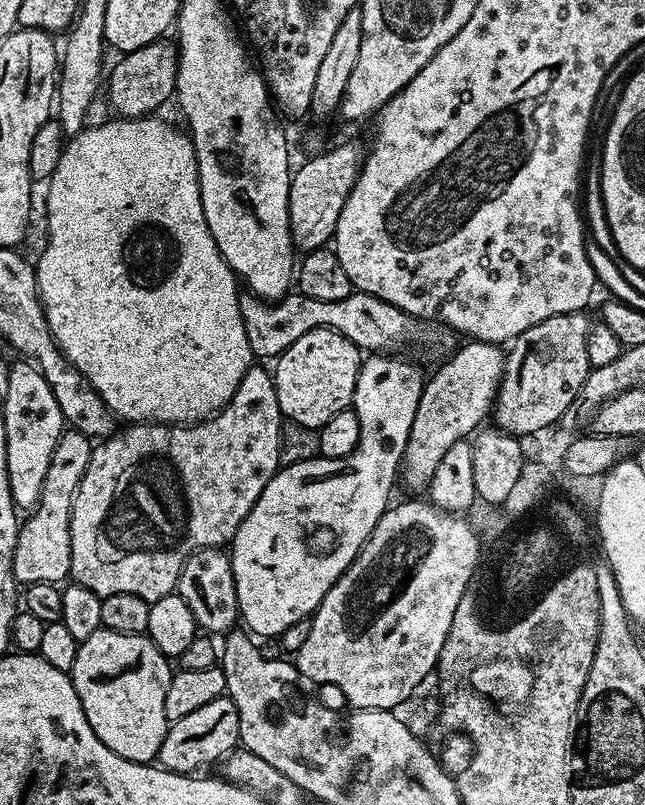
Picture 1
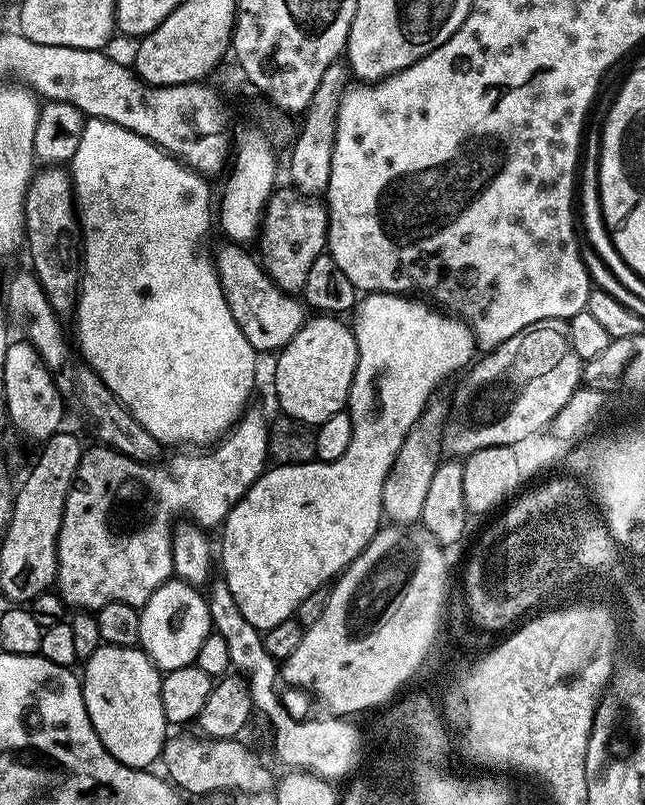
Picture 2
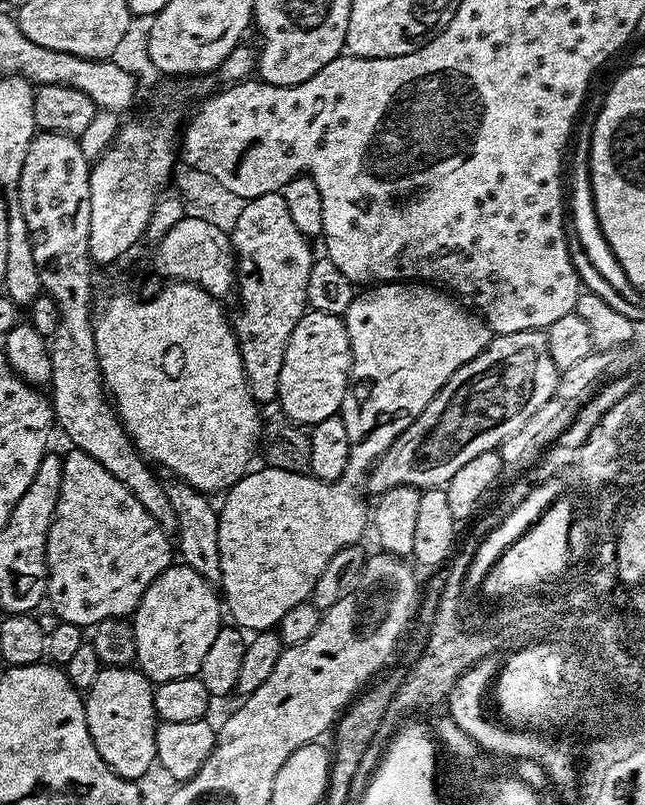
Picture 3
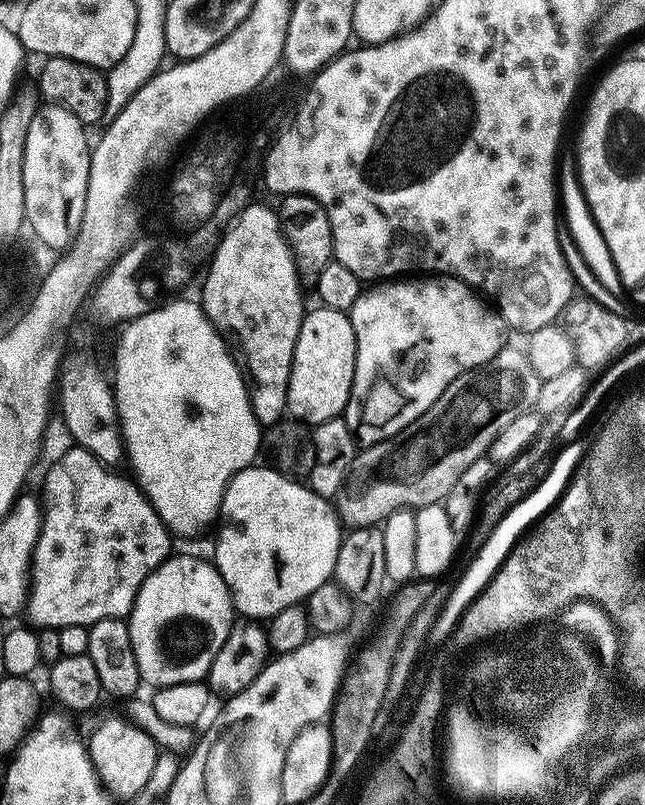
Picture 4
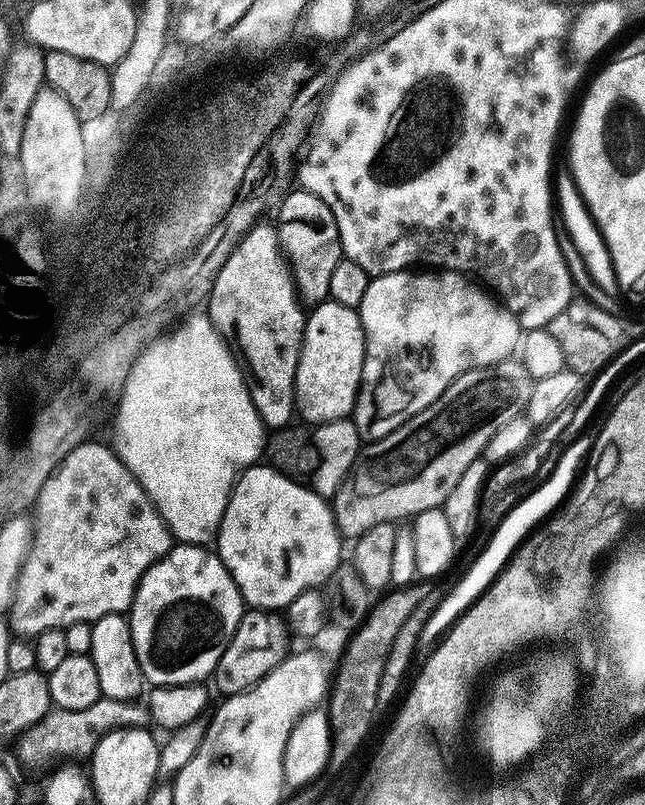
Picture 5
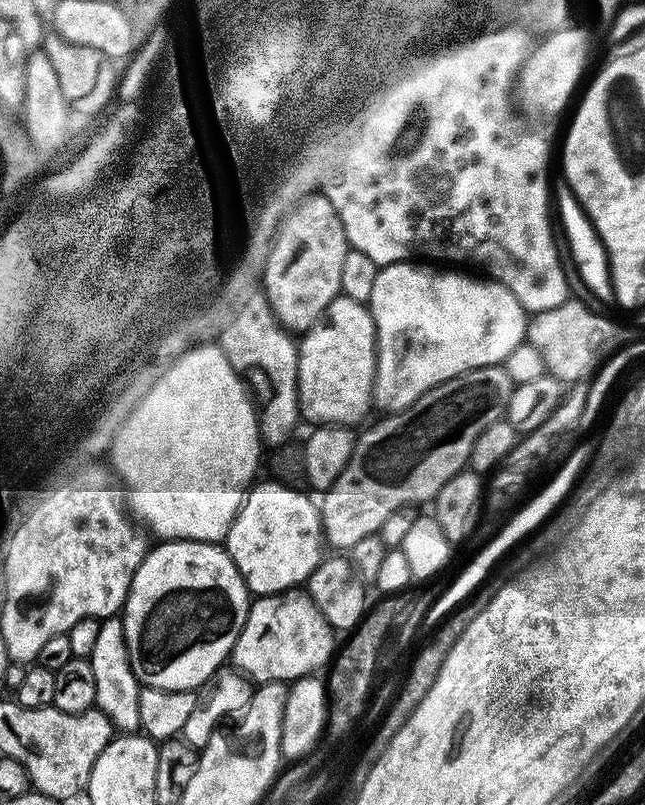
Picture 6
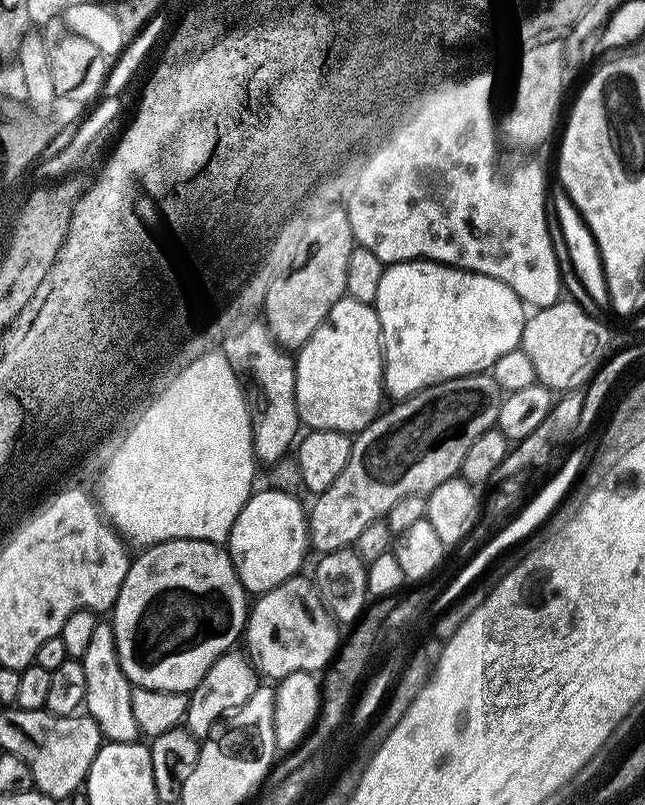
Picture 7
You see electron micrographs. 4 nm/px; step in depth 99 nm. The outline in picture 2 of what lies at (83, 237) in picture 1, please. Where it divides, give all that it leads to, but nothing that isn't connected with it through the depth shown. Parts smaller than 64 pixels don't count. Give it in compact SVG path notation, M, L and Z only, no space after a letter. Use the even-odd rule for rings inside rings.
M88 118L84 121L84 129L82 130L82 138L78 141L78 150L74 150L74 158L70 162L70 175L72 178L72 195L76 202L76 211L78 213L78 224L82 232L82 275L80 278L80 291L76 298L76 306L74 309L74 321L76 320L76 340L80 343L80 352L85 361L100 375L102 382L106 382L106 386L114 393L123 404L128 407L130 415L140 423L143 428L150 430L150 434L154 434L154 438L159 440L161 445L168 444L204 444L203 446L215 445L216 441L221 439L243 417L246 409L249 407L248 399L252 396L252 391L256 388L256 360L258 354L250 346L250 342L246 342L246 334L242 334L242 330L238 330L238 322L234 322L234 314L230 314L230 306L224 297L224 291L220 285L220 278L216 273L216 266L210 252L200 245L200 236L207 234L211 228L214 228L214 192L208 189L209 181L201 176L194 168L187 168L181 160L177 160L175 156L171 156L169 152L164 152L155 144L146 138L142 138L138 134L134 134L134 130L126 130L126 126L118 126L109 120L97 120Z

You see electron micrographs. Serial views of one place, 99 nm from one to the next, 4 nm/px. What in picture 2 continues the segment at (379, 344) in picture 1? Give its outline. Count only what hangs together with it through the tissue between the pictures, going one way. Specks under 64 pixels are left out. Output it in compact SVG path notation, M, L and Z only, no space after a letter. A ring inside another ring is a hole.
M224 242L214 252L216 273L224 291L226 302L230 306L230 314L234 314L234 322L238 322L238 330L246 334L246 342L257 354L264 352L279 353L298 334L298 330L309 319L310 312L299 295L284 292L268 277L263 263L255 255L248 253L245 245L235 242Z

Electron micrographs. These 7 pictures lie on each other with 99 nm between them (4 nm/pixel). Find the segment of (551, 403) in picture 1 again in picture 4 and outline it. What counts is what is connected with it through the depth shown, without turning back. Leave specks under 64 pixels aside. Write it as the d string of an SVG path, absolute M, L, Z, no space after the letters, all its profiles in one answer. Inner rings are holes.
M505 346L500 349L490 362L481 368L471 368L463 372L442 394L438 394L438 402L426 410L410 426L406 426L390 439L377 444L369 444L363 450L357 451L356 461L348 472L342 491L335 497L334 507L343 523L349 529L367 528L379 525L391 512L398 508L423 508L426 504L439 504L445 496L450 494L454 482L462 478L462 470L470 466L480 456L491 449L494 438L514 422L522 414L533 411L538 402L540 375L534 370L527 351L523 347L511 348Z

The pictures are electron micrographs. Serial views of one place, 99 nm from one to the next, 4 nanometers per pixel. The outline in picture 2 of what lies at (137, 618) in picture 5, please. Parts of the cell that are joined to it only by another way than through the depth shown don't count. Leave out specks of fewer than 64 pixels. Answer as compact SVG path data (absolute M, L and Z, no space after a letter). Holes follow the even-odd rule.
M169 578L140 609L140 642L139 647L144 649L146 655L156 663L161 673L170 670L182 670L182 666L190 666L196 663L198 650L202 650L202 642L213 631L212 619L205 593L197 585L187 584L184 580Z

